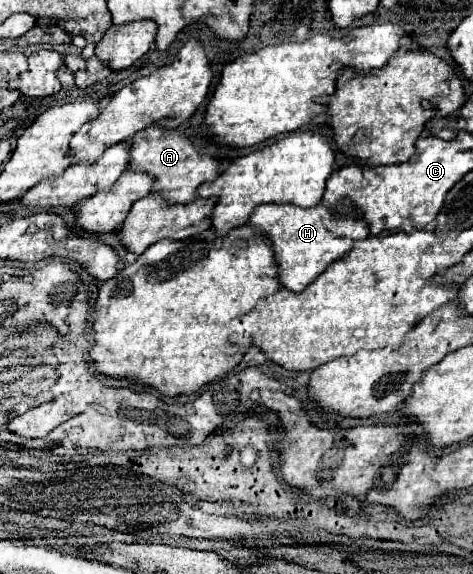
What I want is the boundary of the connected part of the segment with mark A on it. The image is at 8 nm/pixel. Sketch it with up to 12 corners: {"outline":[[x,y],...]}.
{"outline":[[144,128],[128,170],[168,204],[188,204],[220,174],[188,136]]}

